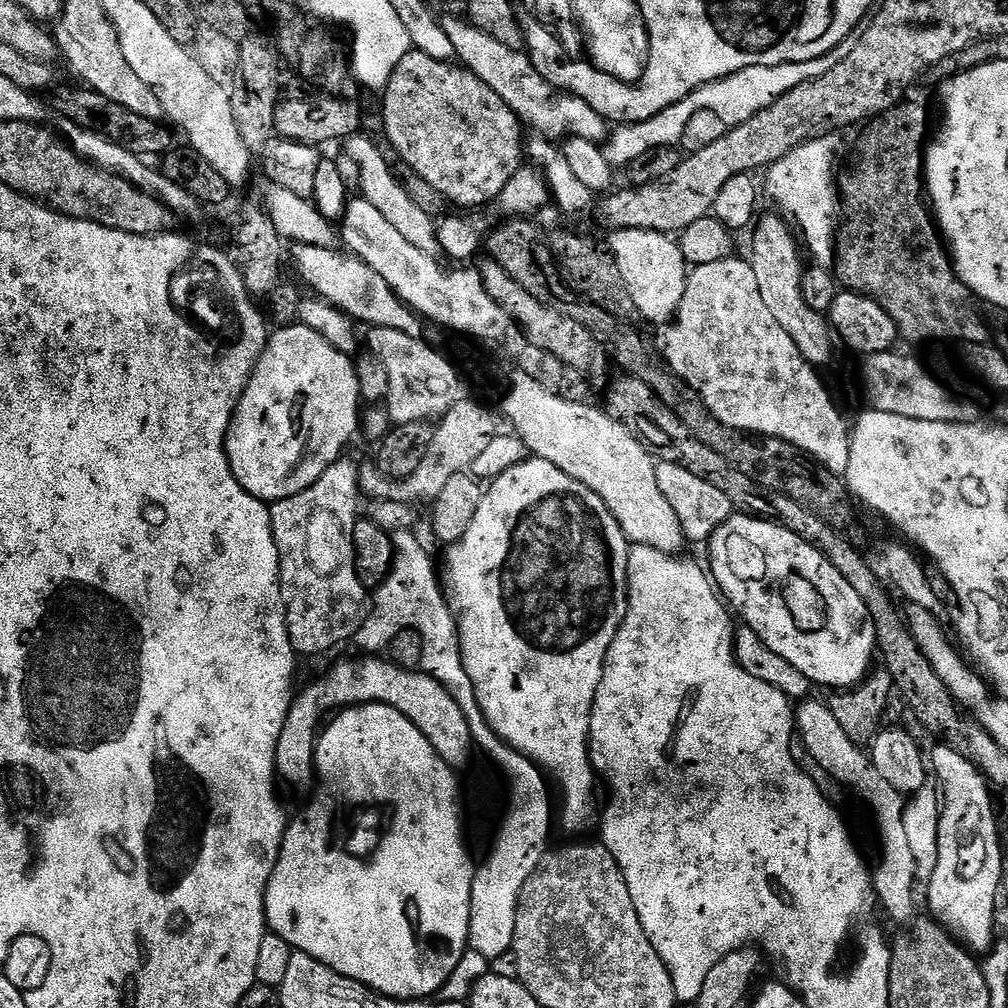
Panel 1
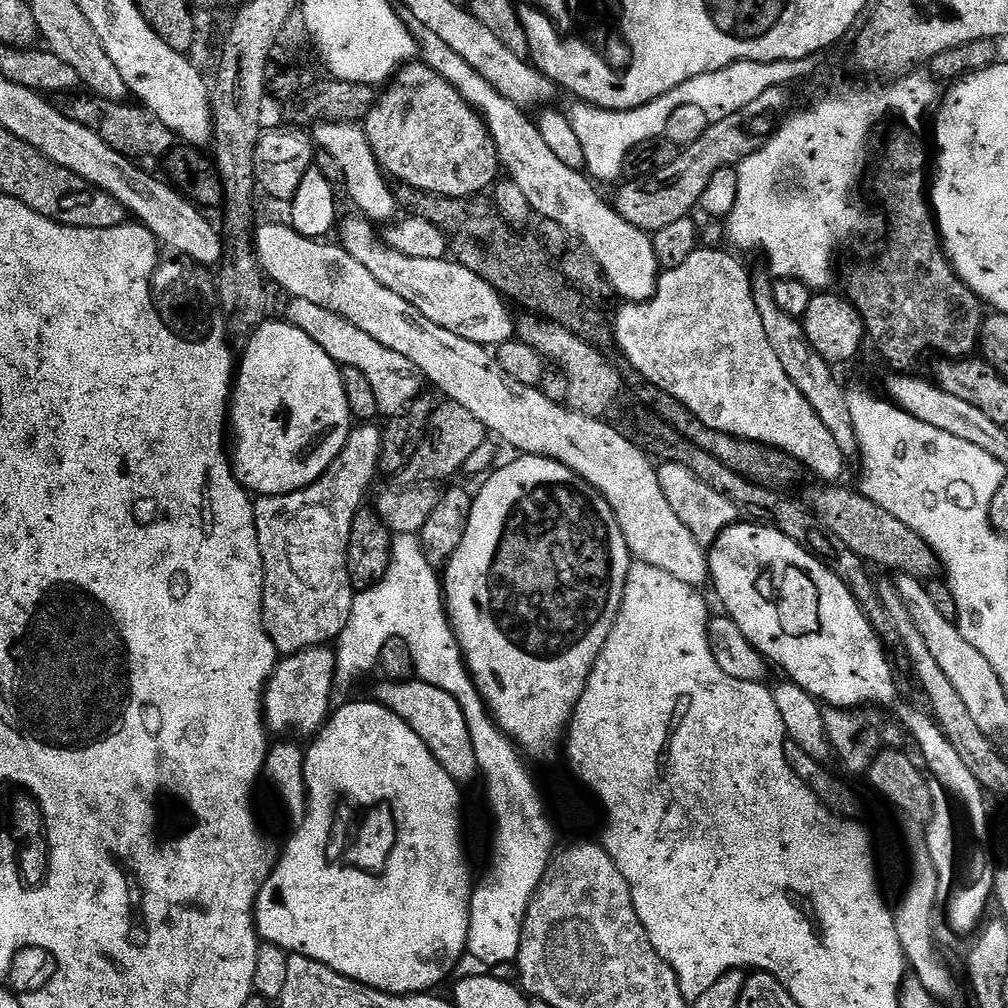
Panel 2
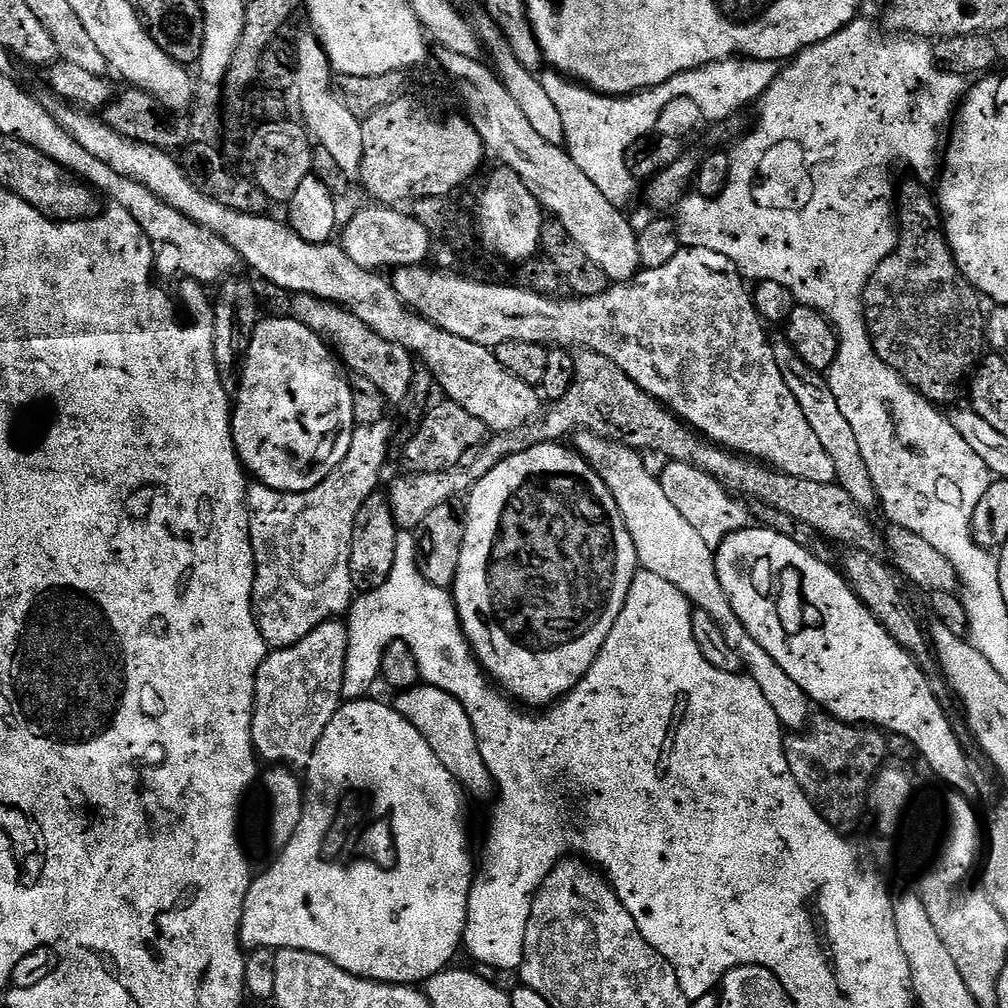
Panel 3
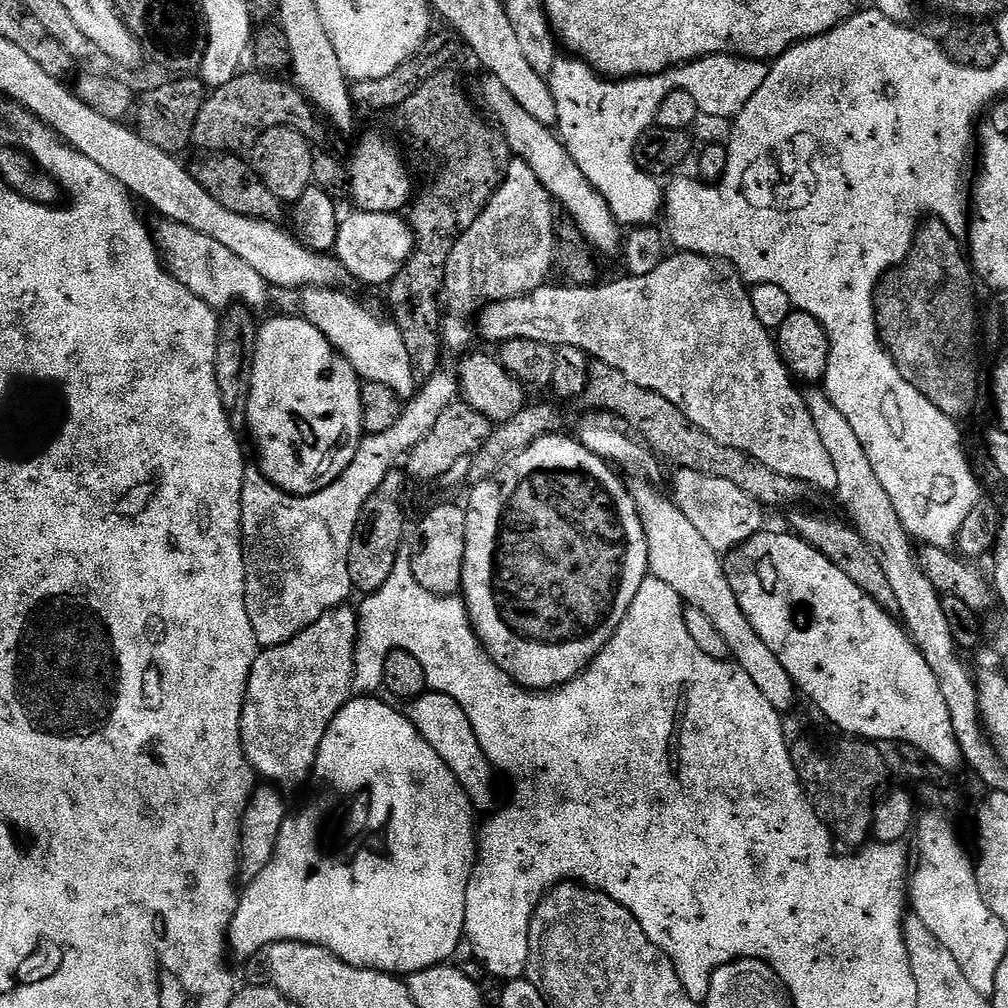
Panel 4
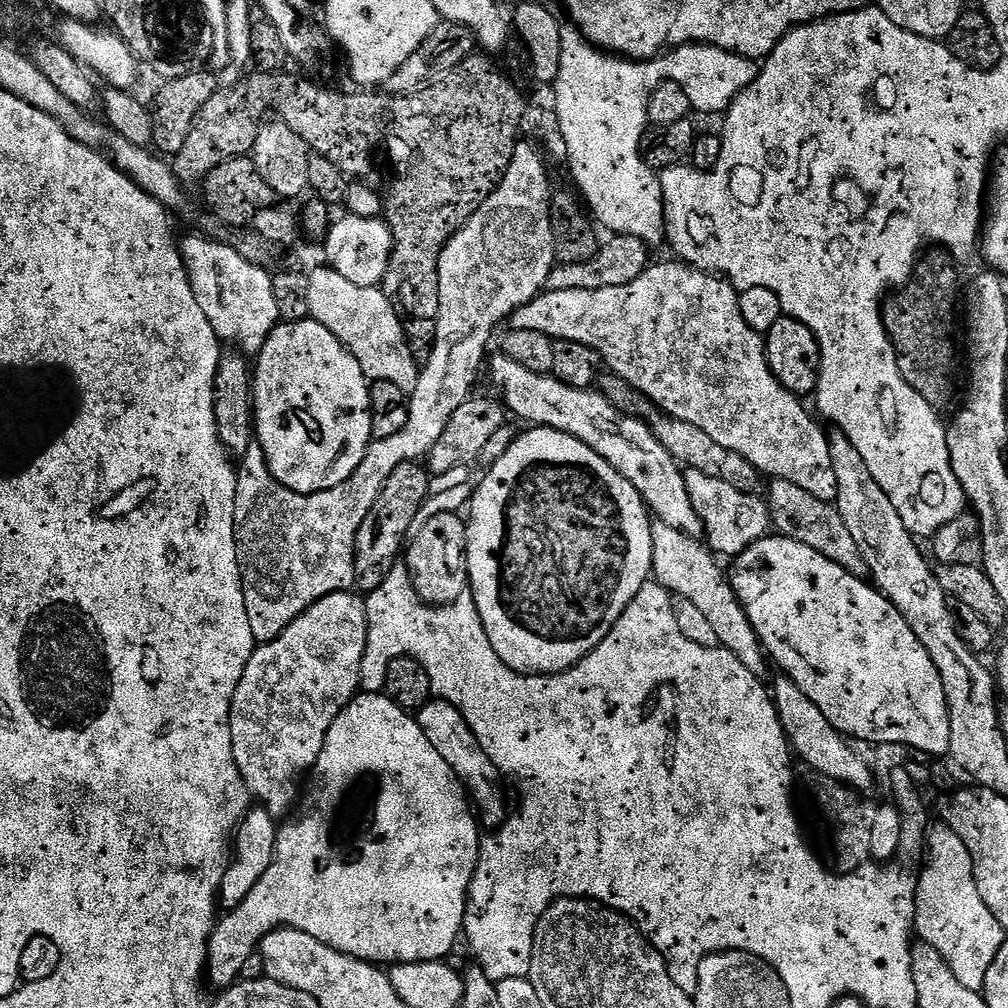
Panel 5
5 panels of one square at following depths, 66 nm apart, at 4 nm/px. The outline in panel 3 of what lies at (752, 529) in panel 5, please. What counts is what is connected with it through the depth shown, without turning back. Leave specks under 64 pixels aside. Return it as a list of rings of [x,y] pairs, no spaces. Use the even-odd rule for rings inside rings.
[[[668,462],[663,466],[665,468],[659,469],[658,475],[662,490],[666,490],[666,498],[670,498],[672,505],[681,512],[682,518],[686,518],[686,522],[690,522],[690,526],[694,526],[694,530],[698,530],[698,534],[705,540],[706,546],[715,550],[722,542],[726,542],[726,538],[730,538],[730,534],[749,527],[750,508],[749,512],[747,508],[749,505],[743,499],[735,500],[731,496],[733,493],[720,481],[710,474],[706,474],[694,466],[686,466],[682,462]]]

